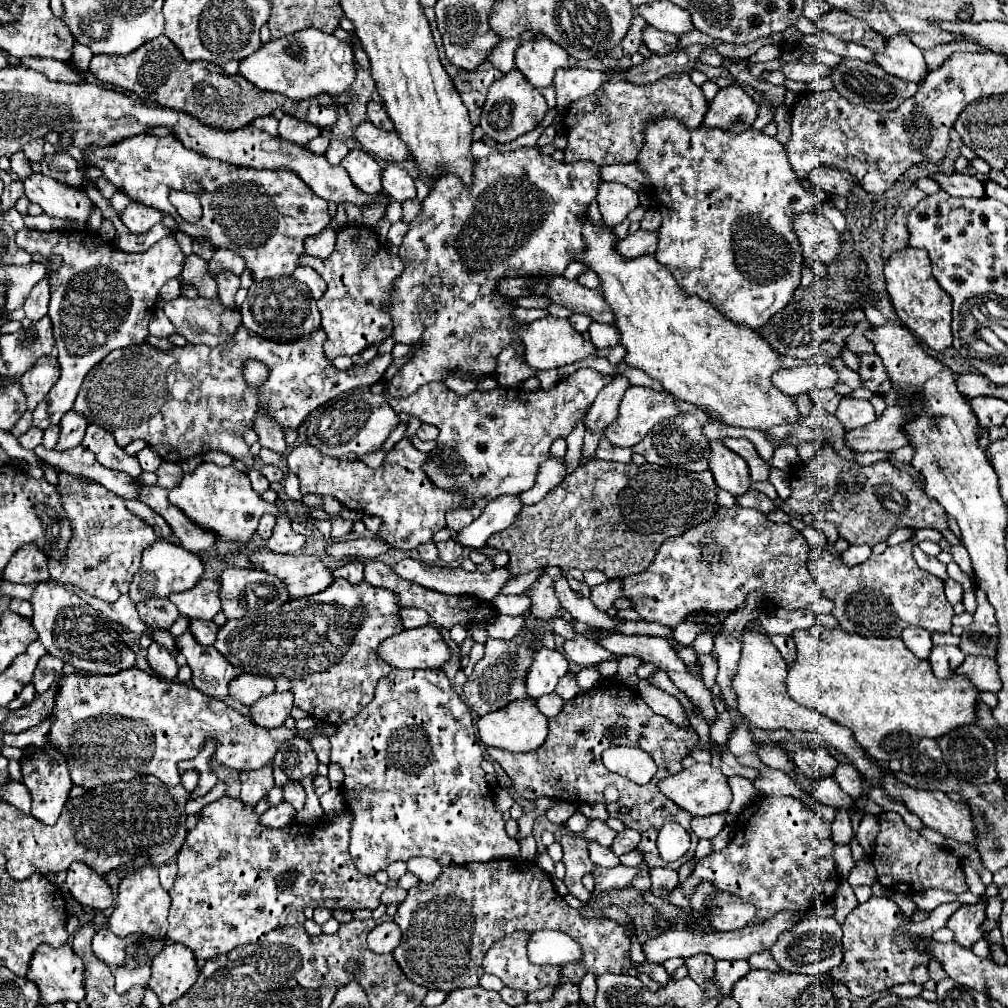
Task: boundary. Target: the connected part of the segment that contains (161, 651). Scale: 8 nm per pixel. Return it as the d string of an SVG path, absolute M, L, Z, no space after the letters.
M153 641L147 651L149 651L149 653L147 653L147 661L149 661L151 669L153 669L157 675L161 675L161 677L165 677L165 679L175 679L175 677L177 677L175 657L173 657L163 645L159 645L157 641Z

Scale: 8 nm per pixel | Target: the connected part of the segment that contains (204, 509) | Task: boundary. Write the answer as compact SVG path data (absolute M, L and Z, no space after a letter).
M201 463L195 471L183 473L179 485L169 491L169 501L177 505L191 521L199 527L211 529L217 533L217 551L219 555L227 553L247 553L251 547L249 541L257 531L259 517L263 513L279 511L275 503L265 503L257 491L251 489L247 473L237 471L233 465L217 467L213 463Z

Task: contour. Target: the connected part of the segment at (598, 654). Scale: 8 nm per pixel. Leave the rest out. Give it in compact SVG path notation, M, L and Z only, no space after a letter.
M585 637L565 639L563 649L565 649L565 657L577 665L595 665L601 661L619 661L621 659L621 655L609 653L607 649L603 649L601 645L597 645L595 641L589 641Z

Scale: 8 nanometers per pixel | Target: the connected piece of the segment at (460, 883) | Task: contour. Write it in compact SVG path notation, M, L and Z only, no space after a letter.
M493 859L487 863L469 863L465 867L447 865L433 883L417 883L415 887L409 889L405 903L399 905L399 911L393 919L403 931L403 939L399 947L393 951L393 957L397 959L401 971L405 971L405 975L413 983L423 985L427 989L443 989L445 993L479 985L479 979L485 973L481 961L495 941L513 931L537 931L537 929L563 931L571 939L575 939L583 949L581 959L577 963L565 963L561 967L561 979L557 987L565 983L579 985L589 971L595 977L599 977L603 973L621 973L621 969L629 967L637 967L641 973L650 976L659 984L665 984L672 978L661 964L649 962L638 964L629 961L627 959L629 935L625 927L617 925L613 919L587 919L579 911L571 909L565 903L565 899L553 889L549 875L537 863L525 859Z

